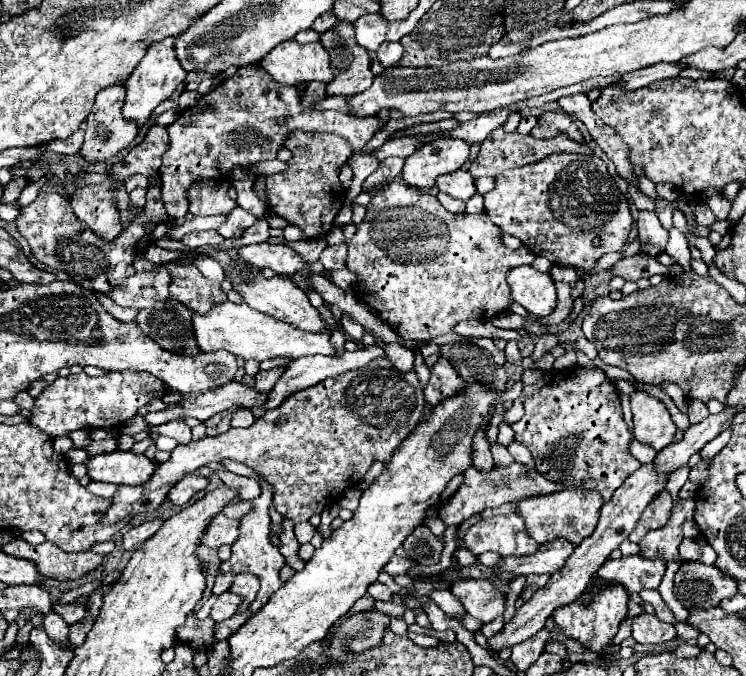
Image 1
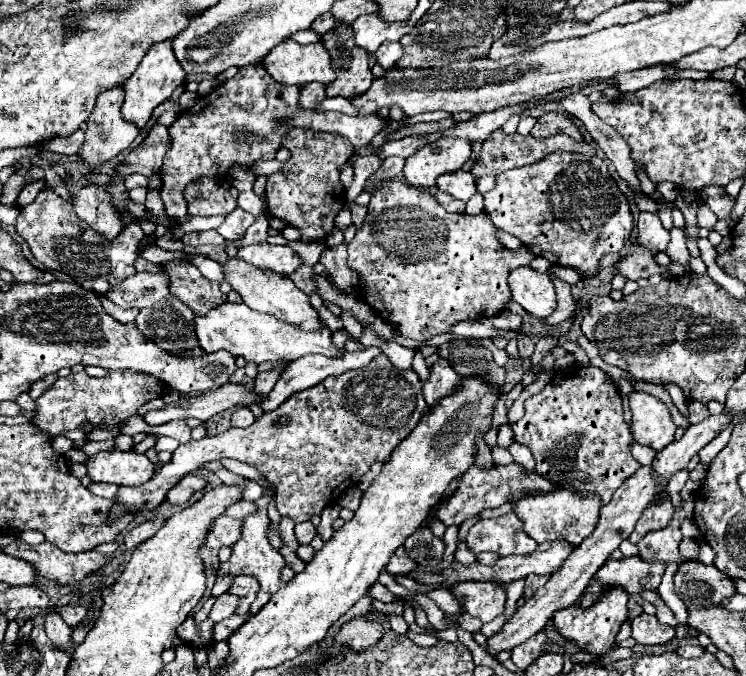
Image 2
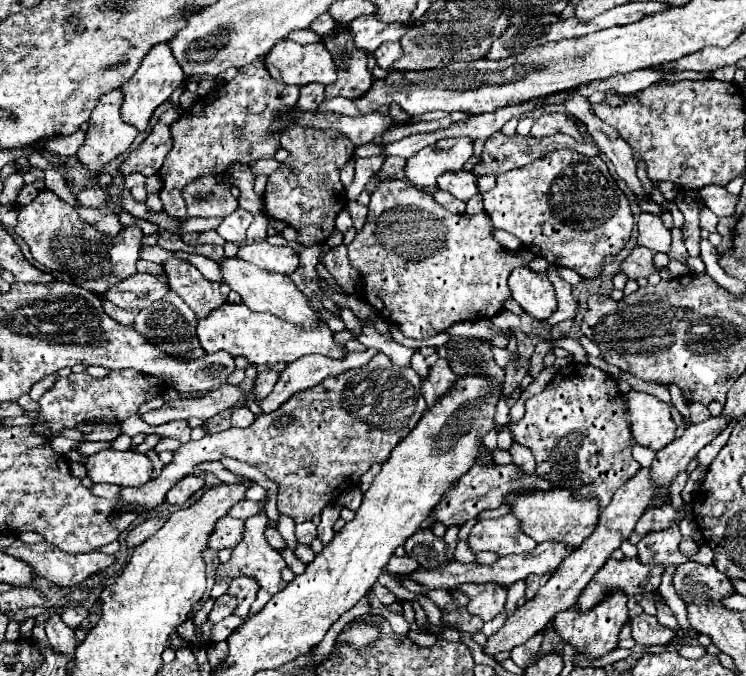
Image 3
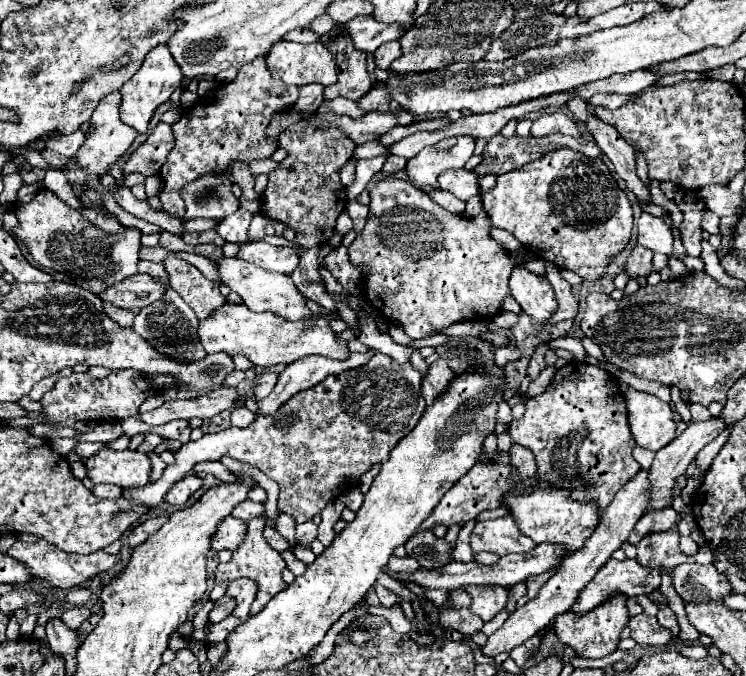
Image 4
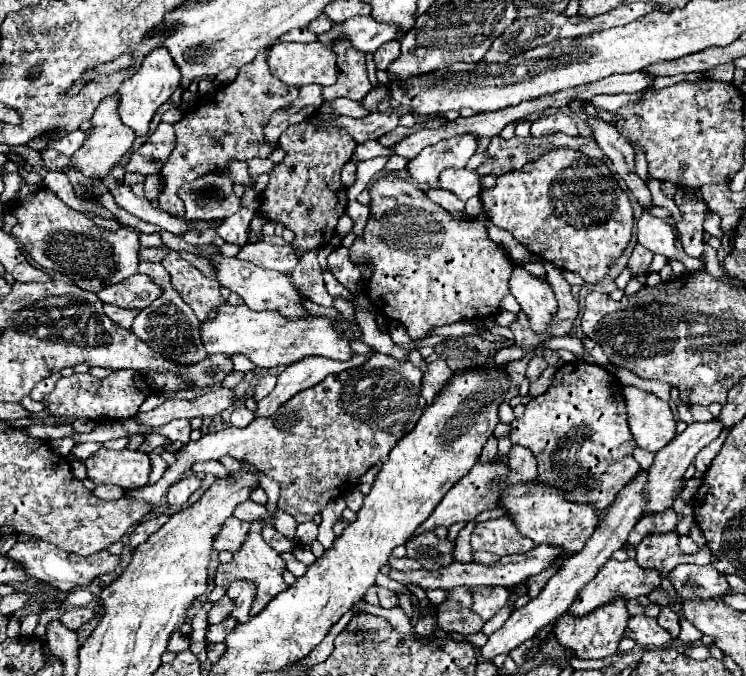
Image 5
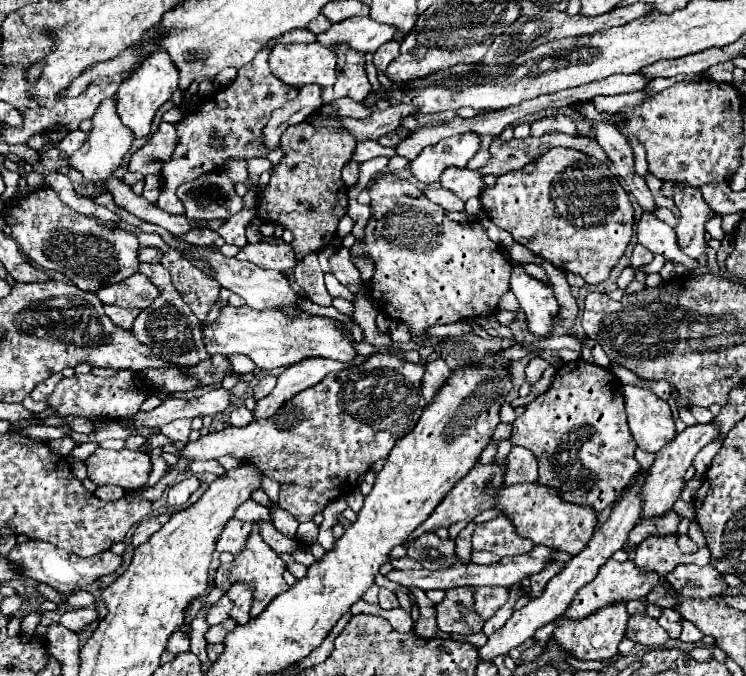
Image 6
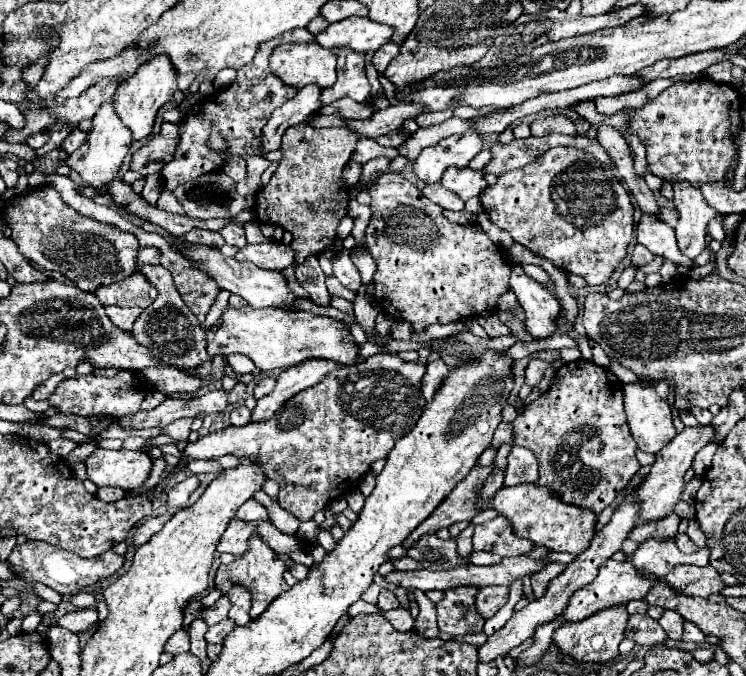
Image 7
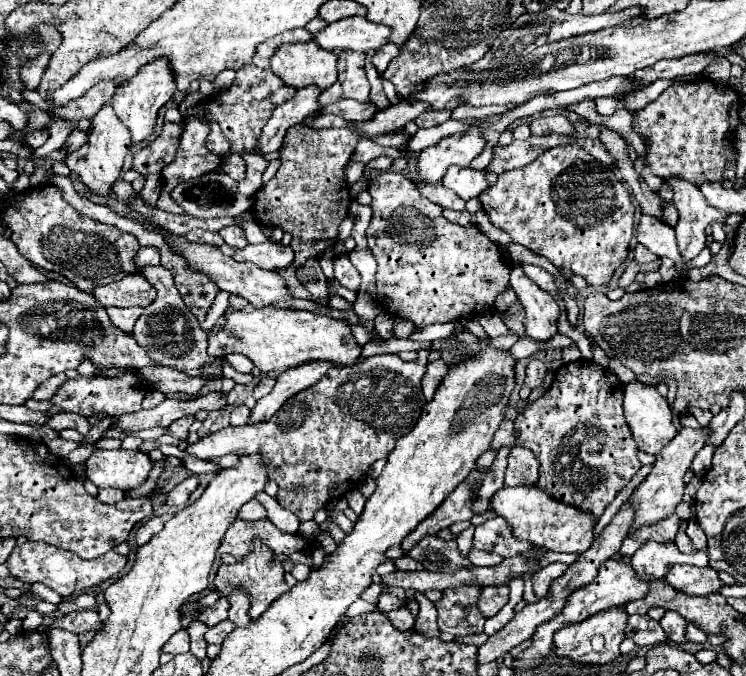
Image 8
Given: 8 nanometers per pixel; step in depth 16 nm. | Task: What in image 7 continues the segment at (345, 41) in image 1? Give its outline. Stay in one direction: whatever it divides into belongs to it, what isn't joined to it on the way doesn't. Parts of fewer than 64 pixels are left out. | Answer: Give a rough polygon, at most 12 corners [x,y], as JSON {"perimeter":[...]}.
{"perimeter":[[334,48],[338,80],[322,90],[322,104],[338,98],[364,102],[370,82],[364,54]]}

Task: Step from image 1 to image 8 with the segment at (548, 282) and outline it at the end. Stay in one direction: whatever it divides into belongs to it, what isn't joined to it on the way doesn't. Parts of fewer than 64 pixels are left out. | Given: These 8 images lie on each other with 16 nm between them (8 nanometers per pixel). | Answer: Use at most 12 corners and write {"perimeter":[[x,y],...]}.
{"perimeter":[[522,266],[510,286],[526,310],[526,334],[548,340],[556,334],[558,302],[530,280]]}

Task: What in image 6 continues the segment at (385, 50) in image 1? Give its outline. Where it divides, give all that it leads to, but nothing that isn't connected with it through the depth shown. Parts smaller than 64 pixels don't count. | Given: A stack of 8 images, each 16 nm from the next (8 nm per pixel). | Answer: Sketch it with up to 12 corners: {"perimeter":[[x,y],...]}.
{"perimeter":[[386,42],[374,52],[378,70],[386,70],[396,56],[400,56],[400,44]]}

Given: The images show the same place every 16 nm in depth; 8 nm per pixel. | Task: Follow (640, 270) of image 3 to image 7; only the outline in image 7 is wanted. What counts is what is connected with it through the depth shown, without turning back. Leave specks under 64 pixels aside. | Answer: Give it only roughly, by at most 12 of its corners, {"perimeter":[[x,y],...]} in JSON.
{"perimeter":[[636,244],[632,264],[644,266],[654,260],[654,254],[642,244]]}

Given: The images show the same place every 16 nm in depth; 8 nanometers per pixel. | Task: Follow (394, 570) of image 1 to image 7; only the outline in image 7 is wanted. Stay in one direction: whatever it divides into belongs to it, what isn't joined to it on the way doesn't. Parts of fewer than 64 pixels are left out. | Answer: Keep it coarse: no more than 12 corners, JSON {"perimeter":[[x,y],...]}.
{"perimeter":[[410,556],[392,560],[396,570],[418,570],[422,564]]}

